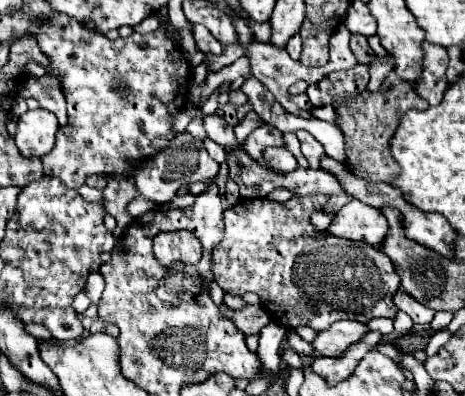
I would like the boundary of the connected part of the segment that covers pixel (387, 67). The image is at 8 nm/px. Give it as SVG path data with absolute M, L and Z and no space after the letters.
M385 56L385 58L375 58L371 64L369 64L369 84L367 84L367 90L377 90L379 88L379 82L383 82L383 78L393 72L393 62L391 62L391 56Z

